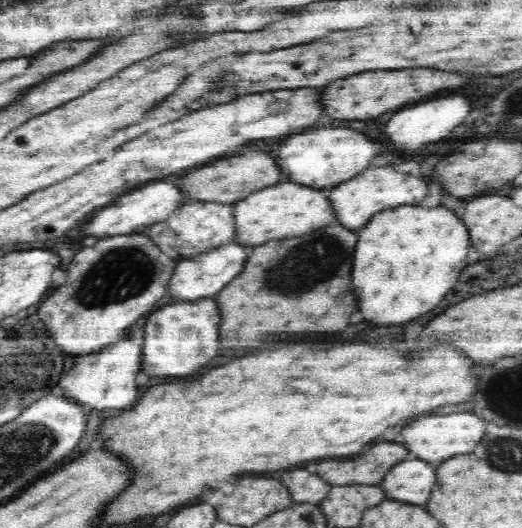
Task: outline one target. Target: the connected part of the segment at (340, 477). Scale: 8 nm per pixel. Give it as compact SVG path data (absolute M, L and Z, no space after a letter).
M379 443L357 459L327 459L319 463L319 477L331 485L375 485L387 471L407 457L407 449L397 443Z

